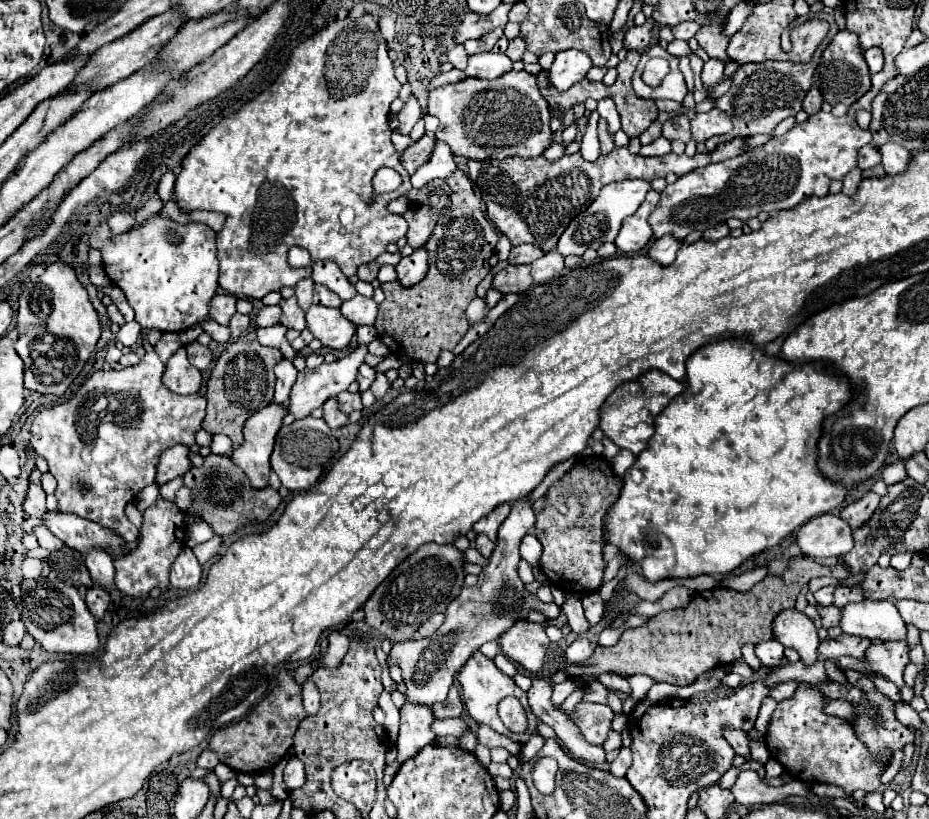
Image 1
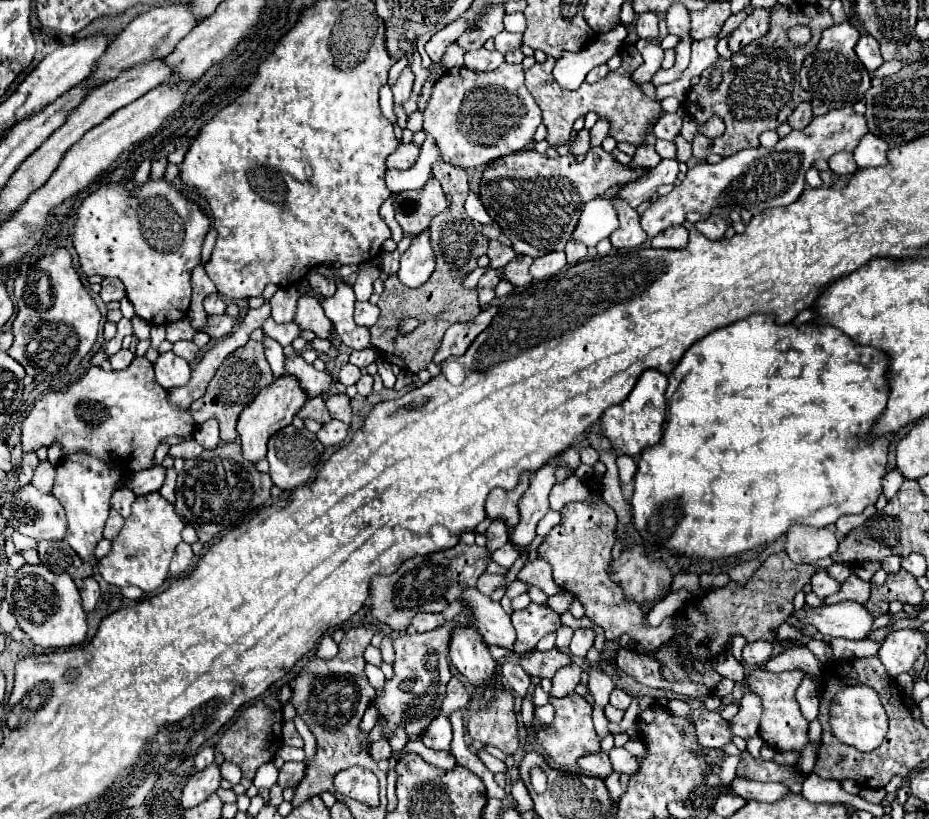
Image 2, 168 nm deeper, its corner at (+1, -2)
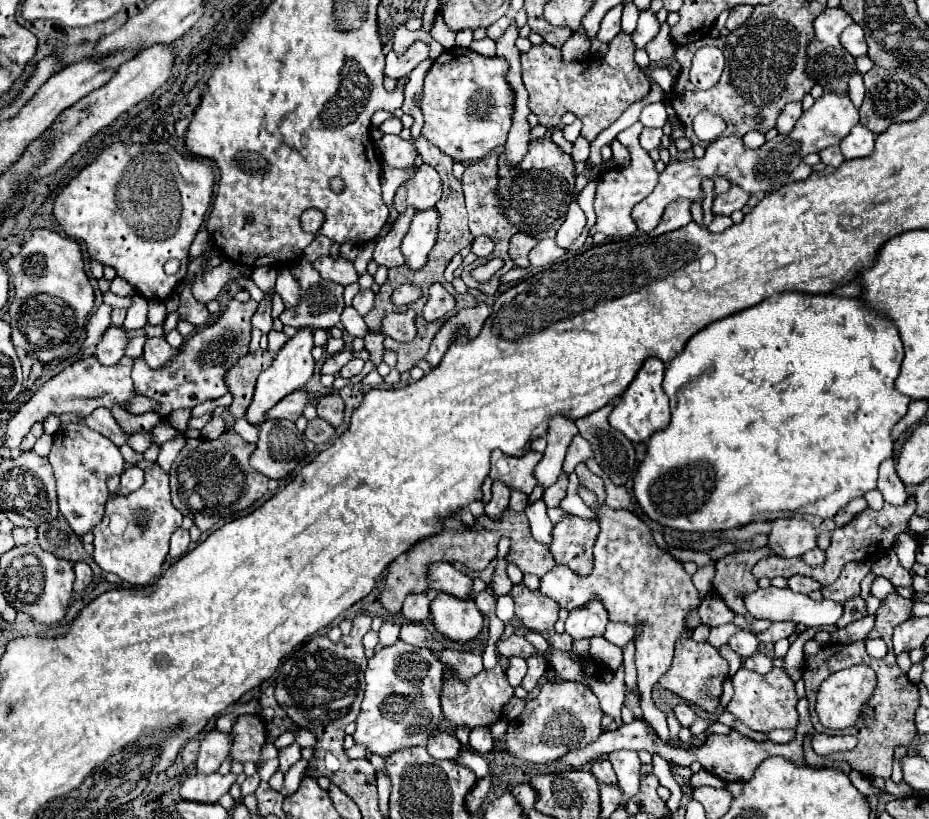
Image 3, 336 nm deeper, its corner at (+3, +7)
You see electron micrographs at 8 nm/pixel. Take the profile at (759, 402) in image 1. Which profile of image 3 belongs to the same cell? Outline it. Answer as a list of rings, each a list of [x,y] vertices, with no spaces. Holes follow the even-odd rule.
[[[781,292],[763,300],[761,304],[737,312],[727,320],[717,320],[709,324],[699,336],[687,342],[687,348],[665,370],[663,390],[671,400],[671,424],[665,430],[655,432],[647,442],[647,456],[641,462],[633,492],[641,510],[663,526],[687,532],[717,532],[743,526],[759,520],[773,520],[777,514],[806,514],[822,519],[833,519],[835,514],[847,506],[849,500],[863,496],[865,492],[877,488],[877,470],[883,460],[893,454],[893,440],[889,438],[891,428],[907,414],[909,398],[895,390],[895,380],[899,376],[903,360],[903,344],[897,326],[871,310],[861,298],[843,298],[835,294],[803,294],[803,292]]]

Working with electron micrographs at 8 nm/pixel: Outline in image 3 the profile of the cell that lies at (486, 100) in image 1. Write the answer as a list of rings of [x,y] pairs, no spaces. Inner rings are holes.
[[[459,46],[445,50],[425,74],[425,92],[421,100],[425,124],[421,134],[429,142],[439,146],[441,152],[445,152],[447,156],[459,162],[481,160],[491,150],[503,146],[507,140],[507,132],[511,128],[511,114],[513,114],[513,92],[505,80],[507,70],[509,70],[509,62],[499,56],[485,58],[473,52],[471,48],[459,48]]]

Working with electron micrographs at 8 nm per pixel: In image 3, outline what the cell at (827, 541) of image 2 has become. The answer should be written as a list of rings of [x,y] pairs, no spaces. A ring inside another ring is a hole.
[[[799,516],[779,518],[773,522],[767,546],[781,558],[797,558],[817,546],[817,530]]]

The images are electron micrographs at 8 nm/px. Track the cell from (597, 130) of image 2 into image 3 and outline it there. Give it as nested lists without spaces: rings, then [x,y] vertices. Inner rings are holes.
[[[579,136],[579,138],[577,138],[577,142],[573,144],[571,158],[573,158],[573,162],[575,162],[575,164],[577,164],[577,162],[583,162],[583,160],[587,160],[587,158],[589,158],[589,142],[587,142],[587,140],[583,140],[583,136]]]

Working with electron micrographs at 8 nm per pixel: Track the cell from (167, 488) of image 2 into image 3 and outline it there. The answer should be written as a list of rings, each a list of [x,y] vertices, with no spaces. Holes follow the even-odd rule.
[[[177,434],[173,440],[169,440],[169,442],[165,442],[163,446],[161,446],[161,452],[159,452],[159,458],[157,458],[157,464],[159,466],[163,466],[163,470],[165,472],[169,472],[169,468],[171,468],[171,462],[177,458],[177,454],[181,452],[181,448],[185,446],[185,434]]]

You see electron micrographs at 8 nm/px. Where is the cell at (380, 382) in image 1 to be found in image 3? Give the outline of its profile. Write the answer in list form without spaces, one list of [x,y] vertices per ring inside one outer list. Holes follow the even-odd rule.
[[[353,358],[351,360],[351,364],[345,364],[343,366],[343,370],[339,372],[343,378],[351,378],[351,376],[357,376],[357,374],[361,374],[361,370],[363,370],[363,360],[361,358]]]

